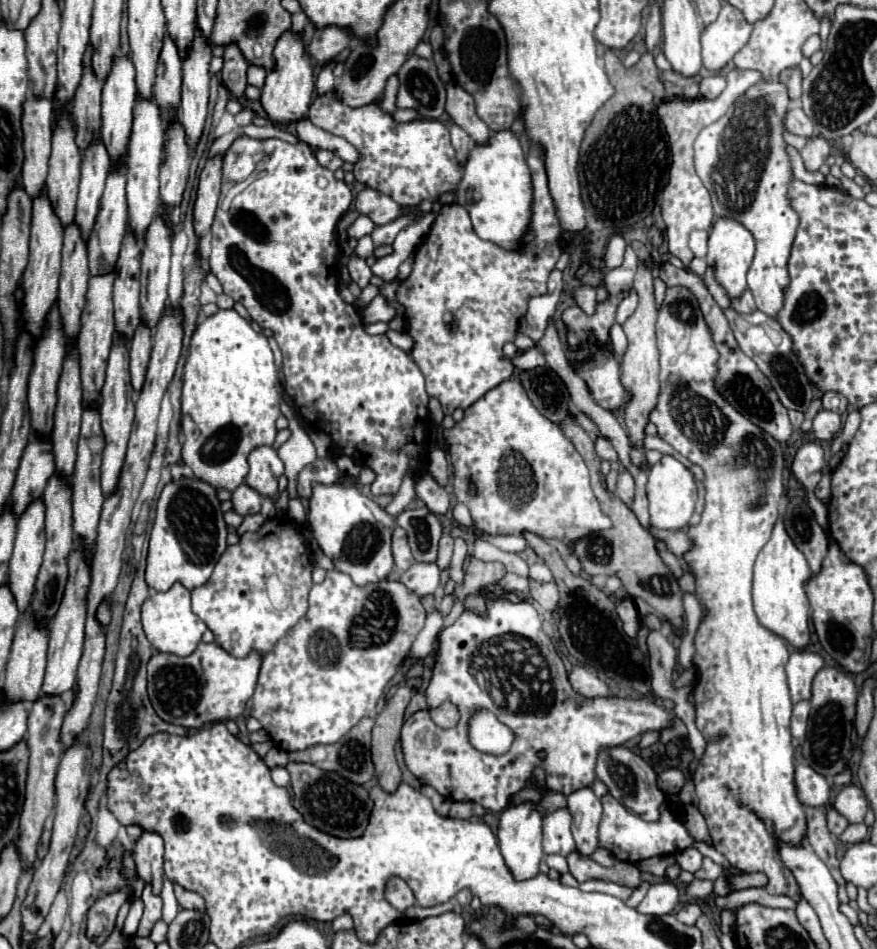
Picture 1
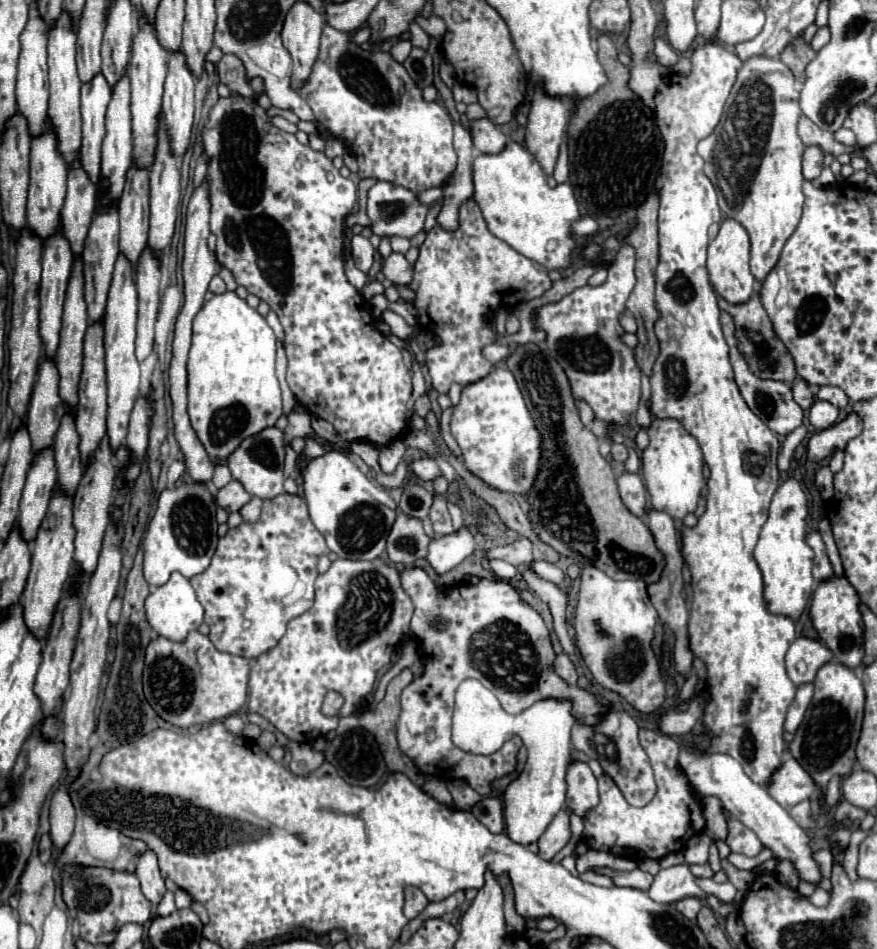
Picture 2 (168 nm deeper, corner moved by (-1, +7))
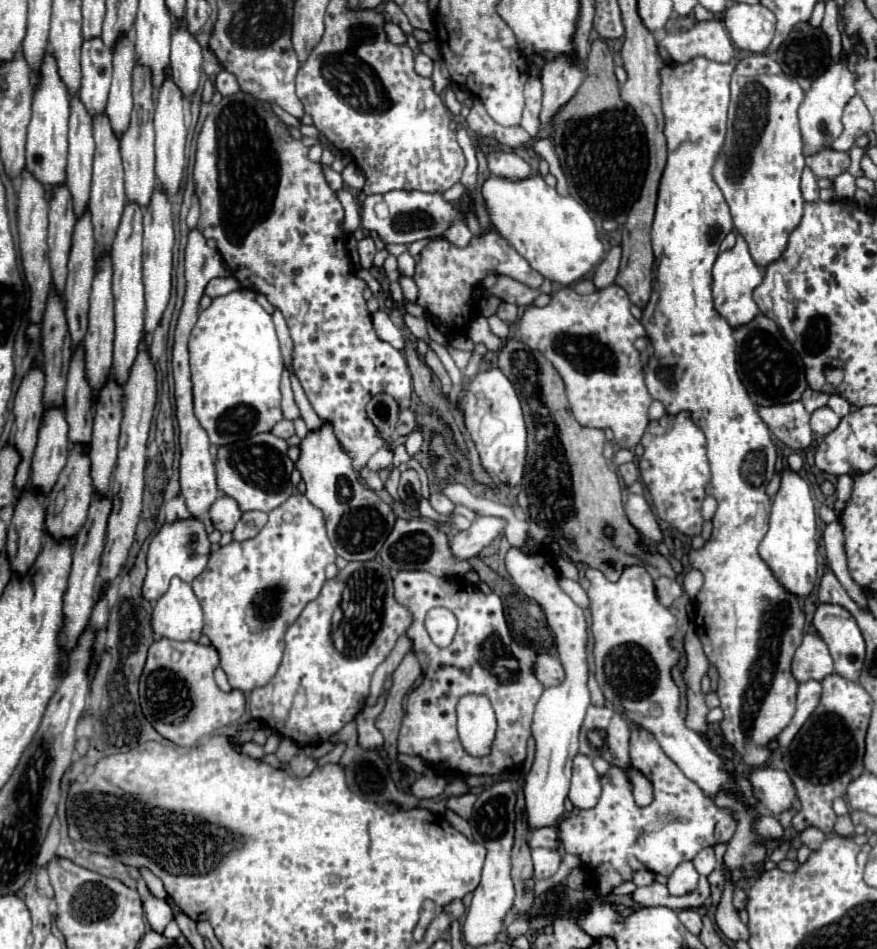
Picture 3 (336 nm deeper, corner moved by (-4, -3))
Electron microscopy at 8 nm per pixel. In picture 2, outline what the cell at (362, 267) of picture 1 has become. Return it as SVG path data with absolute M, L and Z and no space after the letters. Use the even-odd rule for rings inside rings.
M354 236L352 238L352 258L358 270L368 272L374 264L374 248L370 246L368 238L364 236Z

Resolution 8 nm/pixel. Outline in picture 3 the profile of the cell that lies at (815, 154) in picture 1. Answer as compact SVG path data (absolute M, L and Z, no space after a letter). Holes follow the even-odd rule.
M809 168L803 170L803 178L801 178L801 194L803 194L803 200L805 200L805 202L815 202L815 200L819 200L817 178L815 178L815 174L813 174Z

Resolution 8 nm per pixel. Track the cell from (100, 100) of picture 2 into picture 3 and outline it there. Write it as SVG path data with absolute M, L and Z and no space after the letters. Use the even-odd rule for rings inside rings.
M101 38L83 40L81 46L81 100L91 114L101 114L109 96L111 50Z

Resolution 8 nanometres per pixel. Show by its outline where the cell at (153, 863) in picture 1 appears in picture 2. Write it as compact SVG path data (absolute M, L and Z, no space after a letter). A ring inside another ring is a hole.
M146 850L142 854L138 854L138 862L136 862L136 876L142 884L142 892L144 896L156 906L160 902L160 898L166 892L164 886L164 878L160 876L160 868L158 868L158 856L152 850Z

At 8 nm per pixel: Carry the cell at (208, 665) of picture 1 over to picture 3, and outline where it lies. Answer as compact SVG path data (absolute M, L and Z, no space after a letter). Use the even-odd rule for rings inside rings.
M161 638L151 644L145 670L139 680L141 710L153 728L173 744L191 748L199 738L239 720L245 712L245 696L239 690L225 694L213 678L219 656L213 646Z

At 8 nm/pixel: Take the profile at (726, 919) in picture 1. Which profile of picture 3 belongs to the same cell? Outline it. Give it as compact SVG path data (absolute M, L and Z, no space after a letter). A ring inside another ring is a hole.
M681 862L675 868L675 872L669 876L667 888L673 896L685 896L697 888L697 880L699 880L699 874L695 866L691 862Z

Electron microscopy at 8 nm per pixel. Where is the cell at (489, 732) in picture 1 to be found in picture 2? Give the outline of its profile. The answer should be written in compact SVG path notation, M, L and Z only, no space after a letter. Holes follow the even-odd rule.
M464 680L456 690L452 740L458 748L474 754L490 755L514 736L522 738L528 748L524 772L504 792L506 834L516 844L528 846L538 842L552 818L564 808L566 768L572 756L570 730L574 726L570 708L570 702L564 700L542 700L520 714L508 714L502 710L496 696L478 680Z

